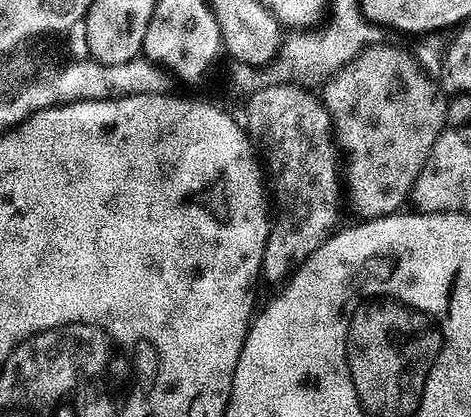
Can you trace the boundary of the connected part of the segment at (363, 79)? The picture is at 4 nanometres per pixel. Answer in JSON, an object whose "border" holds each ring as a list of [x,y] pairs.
{"border":[[[383,46],[365,48],[321,87],[321,102],[331,118],[333,138],[345,156],[345,167],[347,163],[345,195],[351,198],[351,207],[360,220],[394,215],[402,208],[399,206],[408,200],[411,186],[433,149],[433,141],[437,141],[447,122],[447,99],[440,84],[423,71],[410,52]]]}

